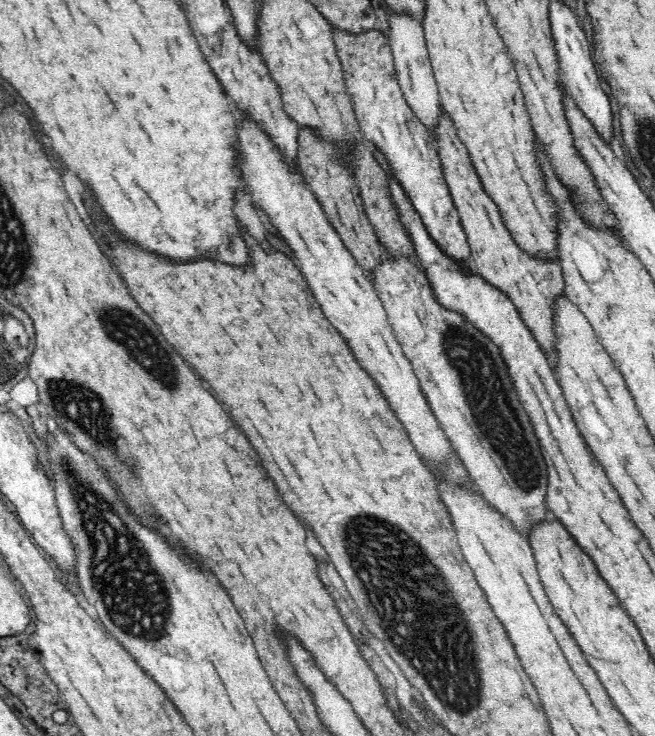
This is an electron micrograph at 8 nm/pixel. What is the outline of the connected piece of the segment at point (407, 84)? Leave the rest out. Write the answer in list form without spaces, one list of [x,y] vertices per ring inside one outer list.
[[[391,10],[387,11],[386,14],[388,15],[388,25],[390,25],[391,34],[388,40],[401,91],[418,120],[421,120],[421,123],[431,132],[431,136],[434,136],[435,143],[436,131],[434,131],[434,128],[438,124],[441,102],[438,85],[430,64],[424,27],[415,16],[403,14],[403,12],[391,12]]]

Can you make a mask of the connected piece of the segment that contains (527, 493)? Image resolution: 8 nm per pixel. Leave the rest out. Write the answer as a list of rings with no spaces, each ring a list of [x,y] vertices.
[[[382,248],[381,264],[368,277],[432,412],[487,503],[504,514],[515,531],[528,539],[530,526],[549,517],[545,503],[548,467],[540,451],[538,437],[534,434],[534,425],[518,401],[518,393],[506,372],[500,349],[458,312],[447,310],[436,301],[430,282],[419,266],[404,257],[394,259]]]

